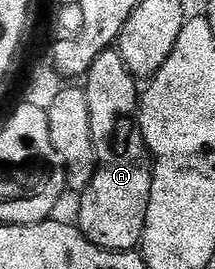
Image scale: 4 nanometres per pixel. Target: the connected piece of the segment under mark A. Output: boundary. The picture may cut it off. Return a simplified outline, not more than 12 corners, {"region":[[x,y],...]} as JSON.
{"region":[[120,49],[83,78],[97,171],[76,225],[141,245],[153,168],[139,82]]}

